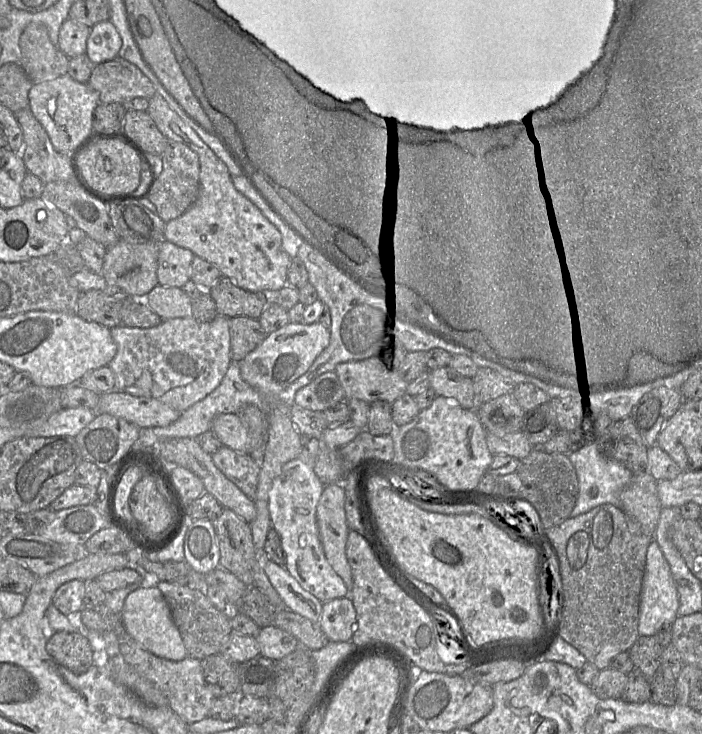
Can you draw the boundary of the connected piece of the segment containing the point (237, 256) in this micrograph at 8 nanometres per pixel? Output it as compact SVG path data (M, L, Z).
M160 95L149 99L146 111L168 142L178 142L194 151L199 159L198 195L181 216L165 224L164 238L214 264L222 276L250 292L272 294L288 284L291 258L282 247L279 231L246 197L239 193L225 164L169 107Z

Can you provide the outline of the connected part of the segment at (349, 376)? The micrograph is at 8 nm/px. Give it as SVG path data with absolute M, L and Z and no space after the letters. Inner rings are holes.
M374 353L361 360L339 363L334 371L344 389L345 400L359 399L369 405L376 400L392 404L397 398L406 394L406 388L410 383L404 378L401 366L390 363L380 353Z

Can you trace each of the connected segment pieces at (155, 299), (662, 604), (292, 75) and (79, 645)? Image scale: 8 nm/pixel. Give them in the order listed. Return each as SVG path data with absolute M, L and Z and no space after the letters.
M157 285L145 303L163 320L193 317L192 300L181 288Z
M653 539L646 553L645 572L642 580L638 634L655 635L665 623L673 623L678 616L679 596L670 566L658 543Z
M257 40L257 42L263 47L263 52L268 58L271 59L274 65L281 70L300 97L319 109L327 111L347 111L348 101L340 101L330 94L320 90L303 75L297 72L288 62L275 55L262 42L259 40Z
M79 632L51 633L46 650L56 662L74 673L83 673L94 665L90 642Z

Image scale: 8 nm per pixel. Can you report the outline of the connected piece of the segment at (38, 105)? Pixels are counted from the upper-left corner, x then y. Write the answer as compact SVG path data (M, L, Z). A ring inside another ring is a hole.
M68 73L50 80L35 82L29 90L30 109L46 130L53 147L74 158L98 134L93 130L93 113L100 103L99 95L87 83L79 83Z

